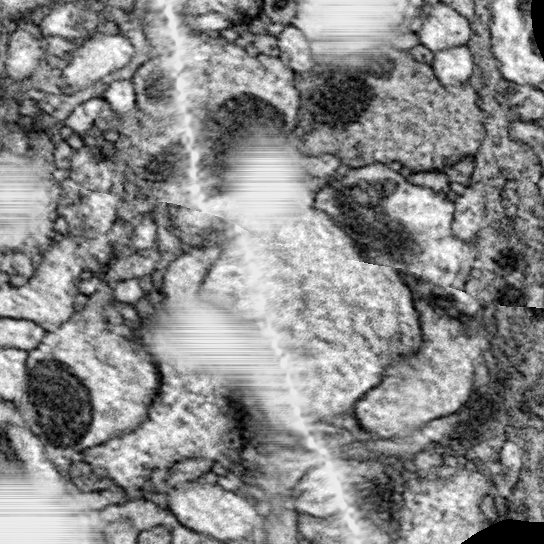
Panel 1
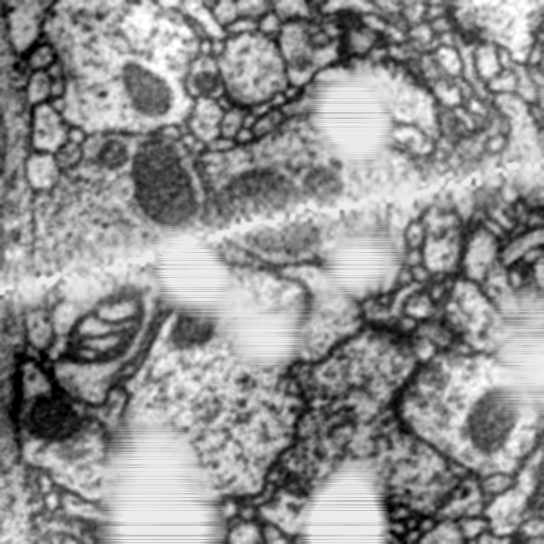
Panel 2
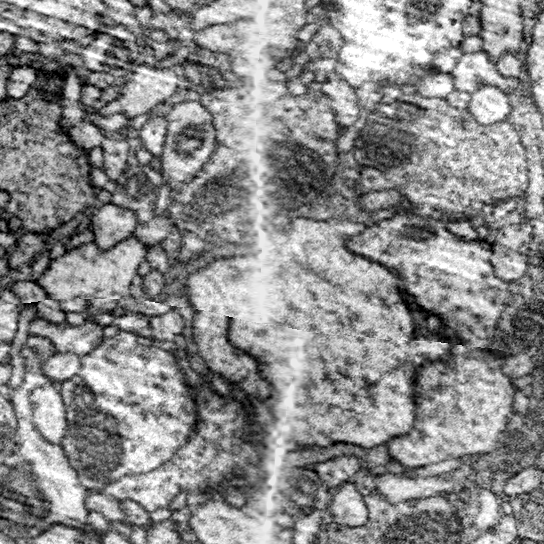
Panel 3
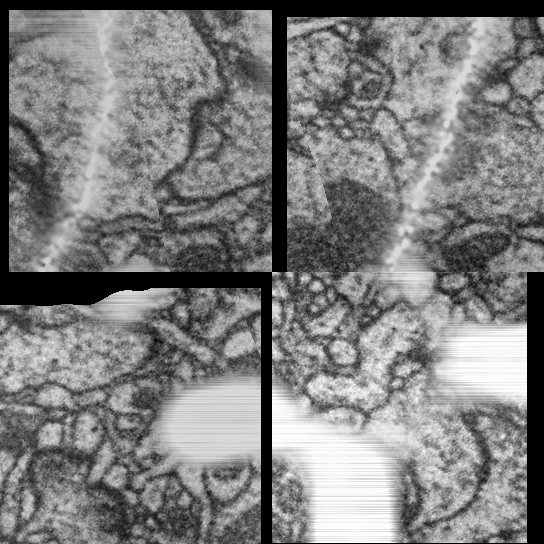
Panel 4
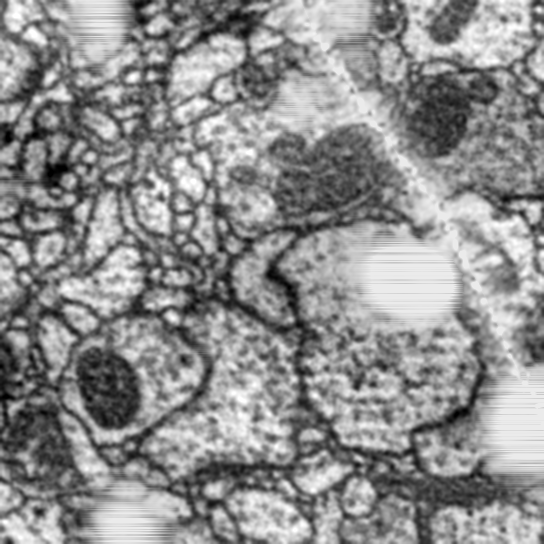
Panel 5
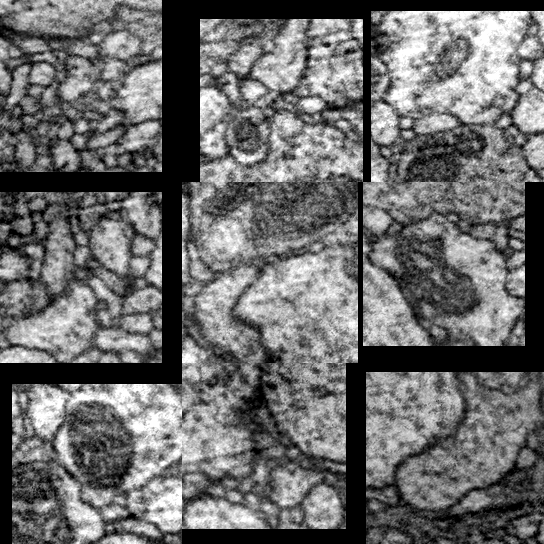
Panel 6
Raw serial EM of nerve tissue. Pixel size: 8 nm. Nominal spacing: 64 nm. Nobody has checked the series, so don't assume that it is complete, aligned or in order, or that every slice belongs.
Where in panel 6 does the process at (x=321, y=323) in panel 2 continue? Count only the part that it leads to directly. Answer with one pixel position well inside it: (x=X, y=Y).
(x=214, y=308)

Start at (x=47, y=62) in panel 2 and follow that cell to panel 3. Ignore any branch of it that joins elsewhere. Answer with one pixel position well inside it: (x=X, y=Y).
(x=471, y=28)

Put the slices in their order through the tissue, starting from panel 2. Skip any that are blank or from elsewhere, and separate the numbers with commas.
2, 5, 6, 1, 4, 3

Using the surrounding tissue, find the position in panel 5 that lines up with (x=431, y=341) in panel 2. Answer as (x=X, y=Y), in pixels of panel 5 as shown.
(x=164, y=308)

